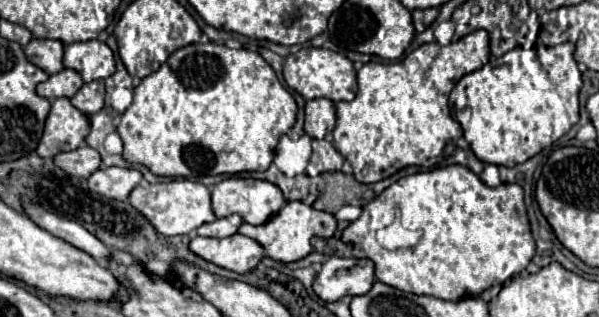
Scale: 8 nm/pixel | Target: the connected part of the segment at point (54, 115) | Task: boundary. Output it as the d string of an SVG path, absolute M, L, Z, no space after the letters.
M56 98L46 118L44 134L36 152L42 158L54 158L58 152L76 150L84 142L88 132L88 116L74 108L68 98Z

